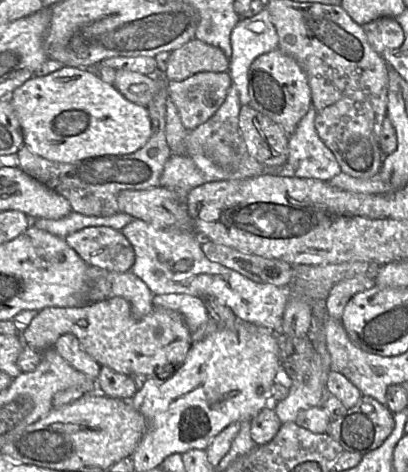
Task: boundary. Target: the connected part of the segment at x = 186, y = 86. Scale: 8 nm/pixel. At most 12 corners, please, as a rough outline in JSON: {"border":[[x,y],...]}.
{"border":[[227,72],[167,81],[187,130],[208,121],[226,99]]}

